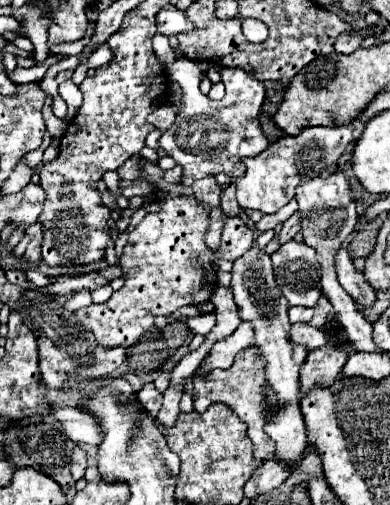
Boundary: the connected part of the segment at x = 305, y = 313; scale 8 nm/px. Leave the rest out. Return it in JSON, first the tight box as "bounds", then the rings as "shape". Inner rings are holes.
{"bounds":[288,306,314,324],"shape":[[[292,306],[288,310],[288,316],[290,316],[292,324],[296,324],[296,322],[308,324],[312,320],[312,316],[314,316],[314,308],[296,308],[296,306]]]}

